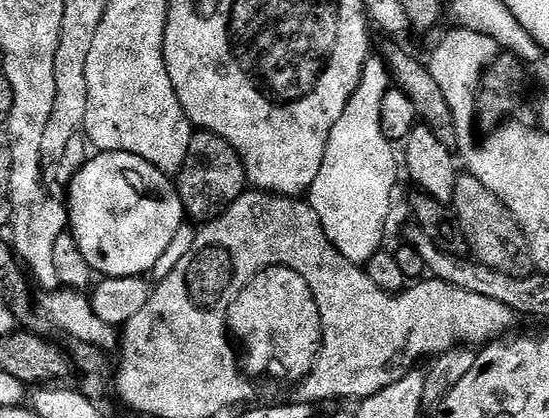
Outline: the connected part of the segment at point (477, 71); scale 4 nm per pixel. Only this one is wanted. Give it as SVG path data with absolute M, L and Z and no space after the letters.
M454 27L453 32L449 32L437 44L437 49L433 52L433 57L427 60L429 73L435 78L436 85L443 92L443 98L447 100L447 106L451 112L451 118L458 129L474 127L477 115L477 91L481 89L481 78L485 74L486 68L493 63L493 59L498 56L499 49L495 38L487 38L487 34L475 34L471 30L463 30Z

